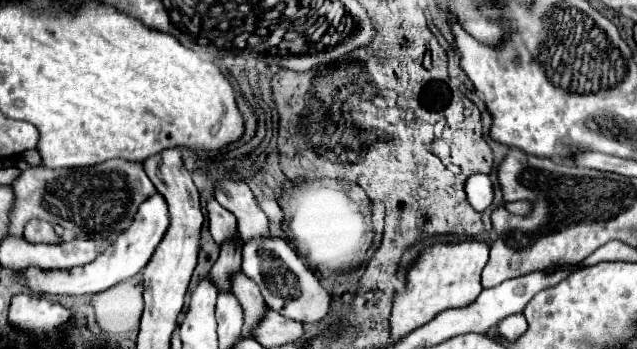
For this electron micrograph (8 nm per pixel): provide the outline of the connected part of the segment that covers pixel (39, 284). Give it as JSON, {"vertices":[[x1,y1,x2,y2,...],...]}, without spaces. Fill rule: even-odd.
{"vertices":[[155,193,149,199,145,199,137,213,135,219,131,221,131,227,127,227,127,231,121,231,117,235,117,239,91,263,81,265,81,267,73,267,69,271,39,271,39,269,27,269,21,279,29,285,29,289,33,293,63,293,63,295,85,295,85,293,99,293,105,291,133,275,137,275,147,261,151,259,155,247,159,245,159,241,163,239,165,231,169,225,169,211,167,211,167,203,165,199]]}

